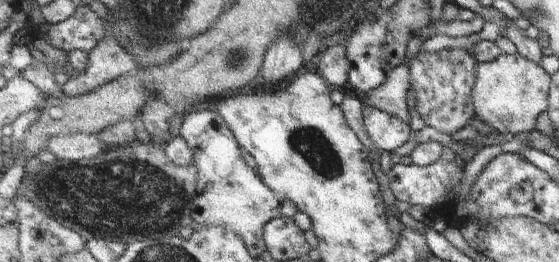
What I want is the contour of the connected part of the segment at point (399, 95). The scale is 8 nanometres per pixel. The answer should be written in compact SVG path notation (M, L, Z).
M412 41L408 46L406 60L400 66L392 68L391 75L384 84L372 92L360 94L366 107L381 109L409 125L411 110L407 104L410 89L408 62L420 54L421 45L421 42Z

